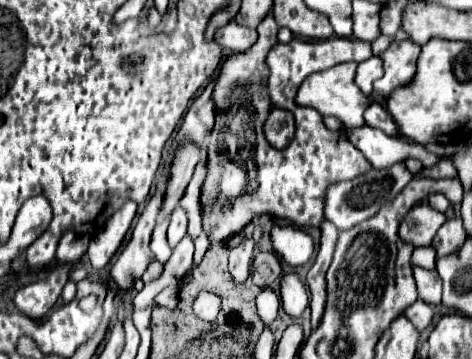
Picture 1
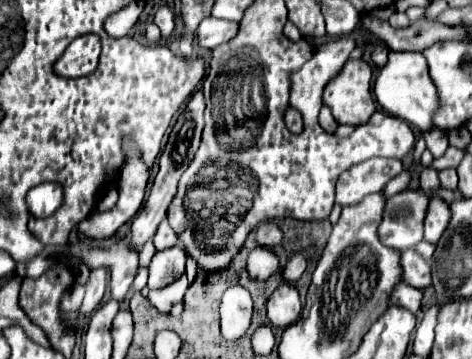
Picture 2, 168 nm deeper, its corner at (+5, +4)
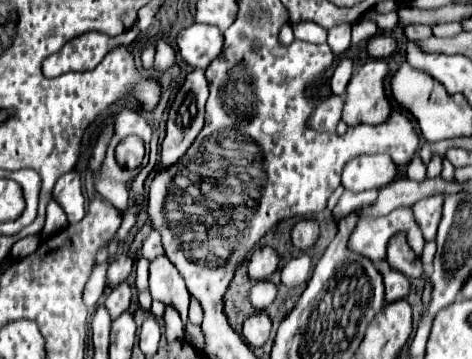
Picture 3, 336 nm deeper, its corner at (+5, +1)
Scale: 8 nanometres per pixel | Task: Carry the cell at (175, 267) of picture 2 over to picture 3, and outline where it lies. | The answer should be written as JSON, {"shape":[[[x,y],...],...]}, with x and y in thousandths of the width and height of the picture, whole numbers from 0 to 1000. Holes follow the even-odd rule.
{"shape":[[[341,710],[320,727],[316,744],[316,805],[320,827],[367,850],[379,872],[388,900],[396,900],[396,855],[400,855],[400,811],[392,799],[388,772],[371,749],[371,738],[358,727],[354,710]]]}

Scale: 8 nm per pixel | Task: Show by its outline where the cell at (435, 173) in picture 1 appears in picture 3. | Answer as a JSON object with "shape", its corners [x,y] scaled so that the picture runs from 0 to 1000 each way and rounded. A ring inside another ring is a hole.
{"shape":[[[773,432],[739,448],[722,487],[722,515],[735,532],[765,538],[807,526],[841,493],[841,460],[824,432]]]}

